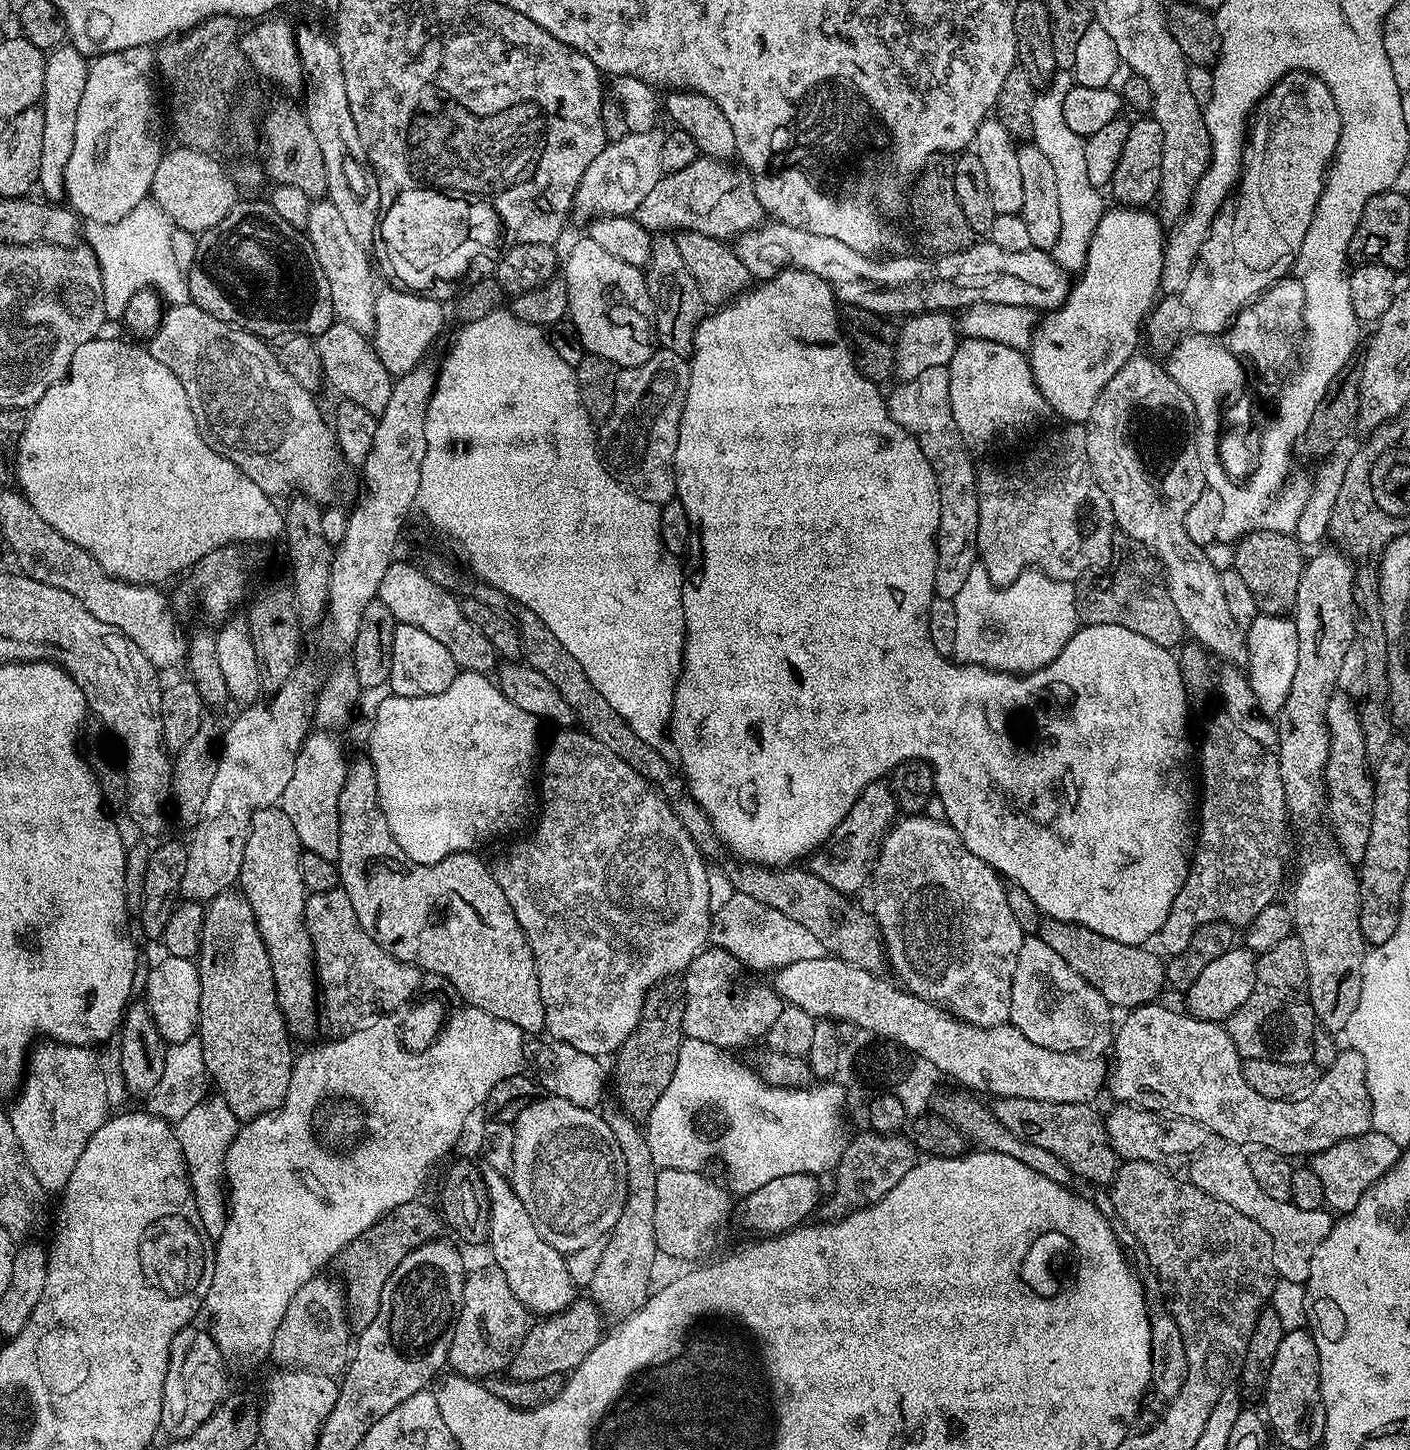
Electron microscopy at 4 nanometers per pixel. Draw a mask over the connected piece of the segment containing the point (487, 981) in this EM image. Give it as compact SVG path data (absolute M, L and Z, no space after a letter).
M367 758L353 759L349 763L344 789L338 798L338 810L340 833L336 863L340 870L340 887L350 898L362 930L396 960L448 979L465 1005L512 1022L525 1034L543 1033L544 1007L538 990L534 954L518 918L514 918L502 886L498 886L493 869L489 865L487 868L472 852L447 856L437 864L410 866L380 809L374 766Z

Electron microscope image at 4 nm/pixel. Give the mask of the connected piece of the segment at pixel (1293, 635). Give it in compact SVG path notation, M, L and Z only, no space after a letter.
M1259 614L1246 629L1248 637L1248 663L1246 677L1254 690L1254 698L1261 712L1269 718L1279 717L1282 706L1286 706L1286 694L1294 682L1298 667L1298 630L1295 619L1283 616Z

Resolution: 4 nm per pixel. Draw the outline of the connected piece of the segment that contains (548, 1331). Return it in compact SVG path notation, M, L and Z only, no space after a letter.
M586 1298L574 1300L570 1307L529 1327L526 1339L523 1340L515 1358L508 1364L507 1375L516 1381L528 1381L551 1374L571 1373L603 1337L602 1322L604 1323L603 1315L592 1301Z

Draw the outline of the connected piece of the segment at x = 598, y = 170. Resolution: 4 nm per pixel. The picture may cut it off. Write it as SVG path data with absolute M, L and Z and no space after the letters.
M632 130L620 140L605 143L602 154L586 166L586 174L582 174L582 182L578 182L576 196L572 200L571 215L583 222L591 221L597 216L632 216L642 206L642 198L650 194L654 182L658 182L662 175L662 142L665 133L648 132L652 130Z

